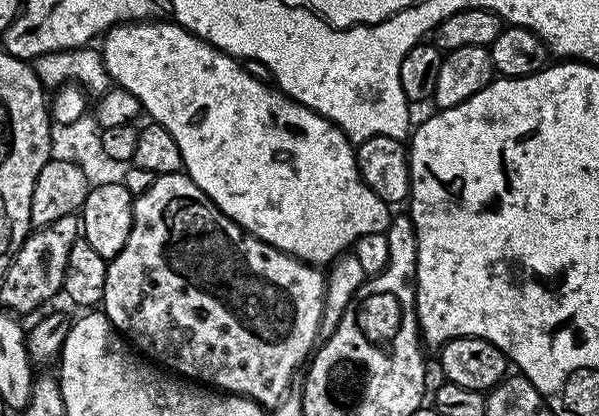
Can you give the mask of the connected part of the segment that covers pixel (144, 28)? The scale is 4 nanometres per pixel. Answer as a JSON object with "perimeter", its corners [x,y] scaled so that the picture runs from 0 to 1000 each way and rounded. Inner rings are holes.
{"perimeter":[[[210,53],[207,58],[190,58],[180,77],[174,79],[172,94],[165,106],[165,123],[177,168],[182,173],[182,190],[197,212],[210,212],[225,236],[232,236],[240,276],[254,296],[269,298],[292,332],[302,363],[302,389],[307,411],[386,524],[394,538],[416,558],[426,572],[486,611],[492,620],[509,627],[513,635],[524,639],[549,639],[569,608],[581,608],[588,599],[591,582],[606,572],[606,563],[626,563],[628,558],[643,558],[648,550],[653,526],[653,500],[606,438],[599,418],[596,397],[596,368],[588,337],[581,337],[573,313],[566,313],[546,284],[526,274],[513,255],[492,245],[484,231],[451,207],[441,192],[419,188],[412,168],[391,137],[382,135],[377,125],[367,125],[364,115],[352,113],[344,96],[334,96],[326,82],[319,82],[309,67],[299,65],[287,53]]]}

